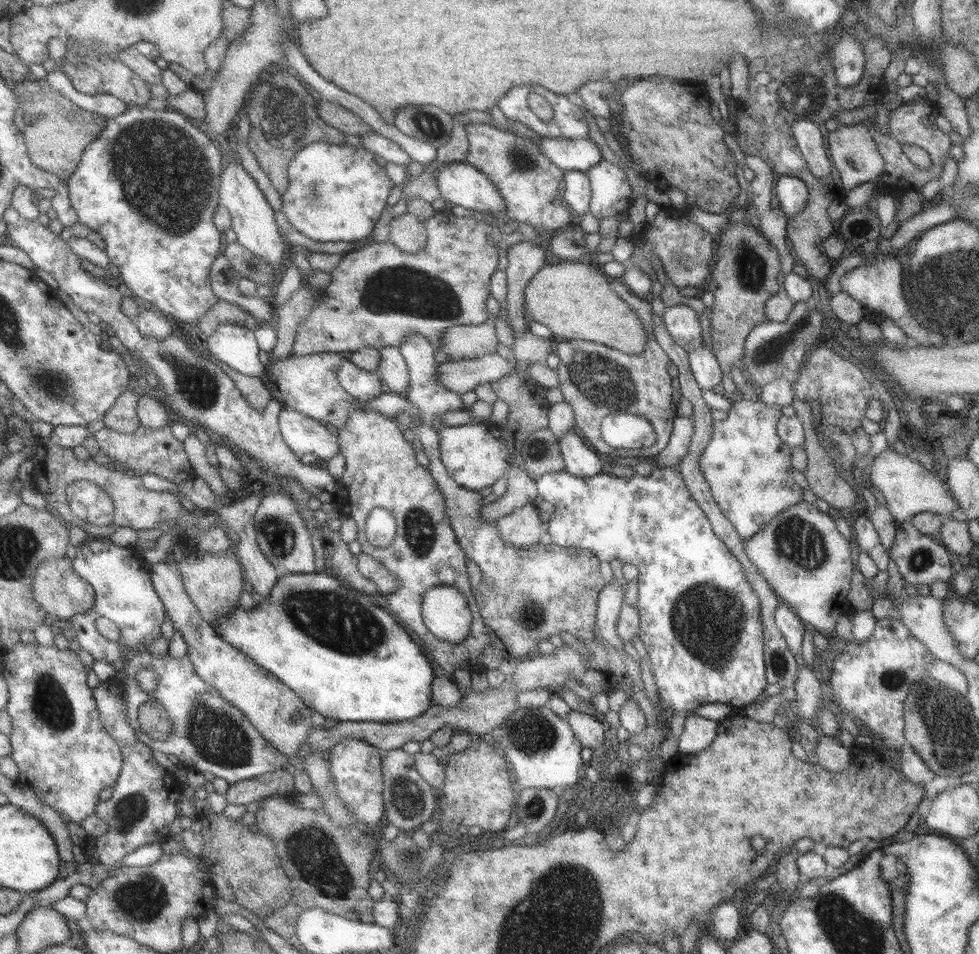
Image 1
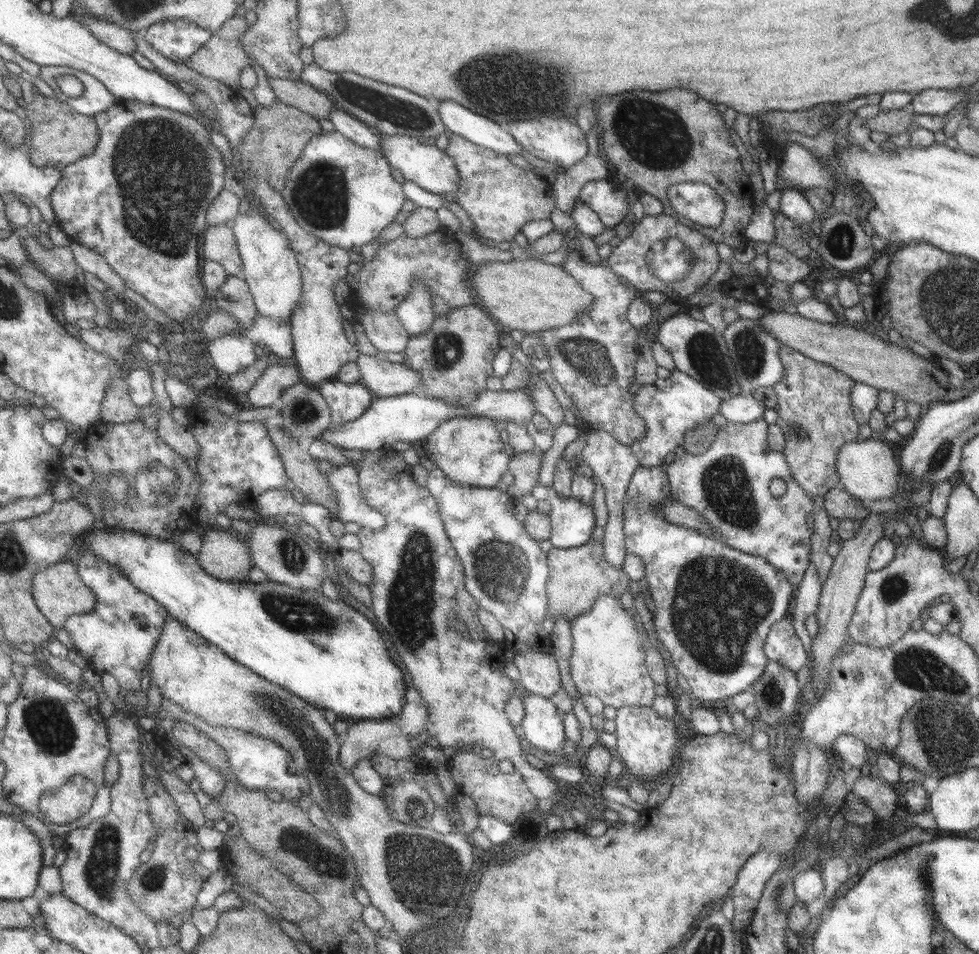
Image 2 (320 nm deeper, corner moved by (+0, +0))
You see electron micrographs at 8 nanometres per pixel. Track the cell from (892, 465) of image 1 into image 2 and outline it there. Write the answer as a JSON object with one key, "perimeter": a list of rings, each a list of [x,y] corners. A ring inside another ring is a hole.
{"perimeter":[[[879,439],[845,442],[835,458],[835,473],[845,491],[861,502],[871,502],[882,498],[892,498],[897,494],[897,482],[901,468],[895,460],[890,444]]]}

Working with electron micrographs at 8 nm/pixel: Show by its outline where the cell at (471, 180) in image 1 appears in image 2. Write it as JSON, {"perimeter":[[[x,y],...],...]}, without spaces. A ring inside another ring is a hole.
{"perimeter":[[[379,133],[379,135],[381,135],[380,151],[392,167],[400,170],[406,180],[417,182],[423,188],[435,194],[455,196],[455,193],[461,187],[459,186],[460,174],[455,159],[451,158],[451,155],[437,148],[432,141],[422,144],[417,138],[406,134]]]}

